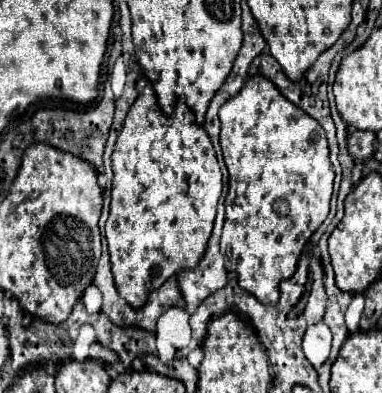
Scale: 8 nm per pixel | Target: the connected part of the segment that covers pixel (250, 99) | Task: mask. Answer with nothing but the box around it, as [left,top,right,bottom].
[219,76,335,304]

